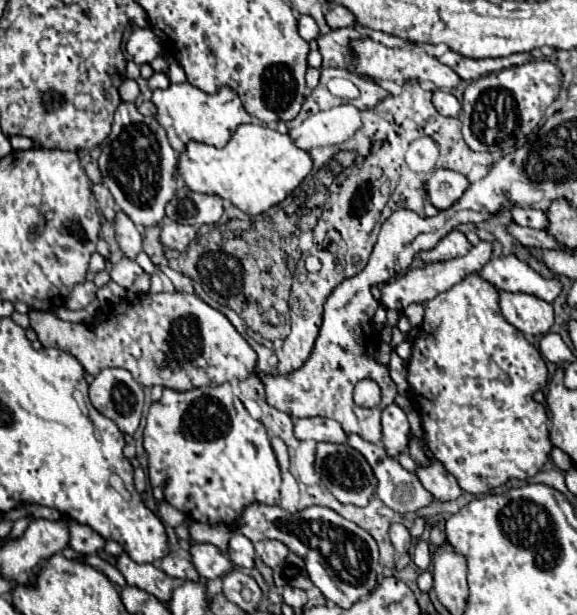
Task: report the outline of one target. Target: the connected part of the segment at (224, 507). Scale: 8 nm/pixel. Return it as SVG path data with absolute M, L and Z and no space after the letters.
M230 383L216 387L200 387L192 391L164 389L160 401L154 401L144 427L144 451L148 453L148 477L152 487L168 481L164 489L166 501L178 511L200 523L232 525L240 511L252 503L280 505L280 467L260 421L252 419L242 401L232 393Z

